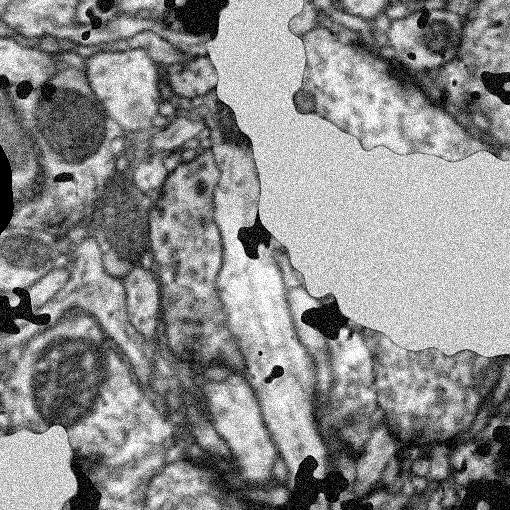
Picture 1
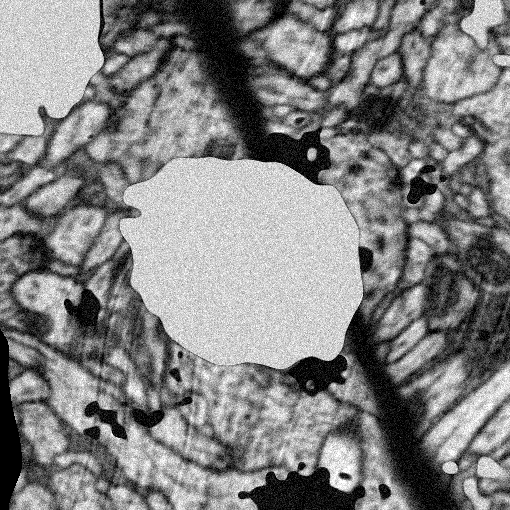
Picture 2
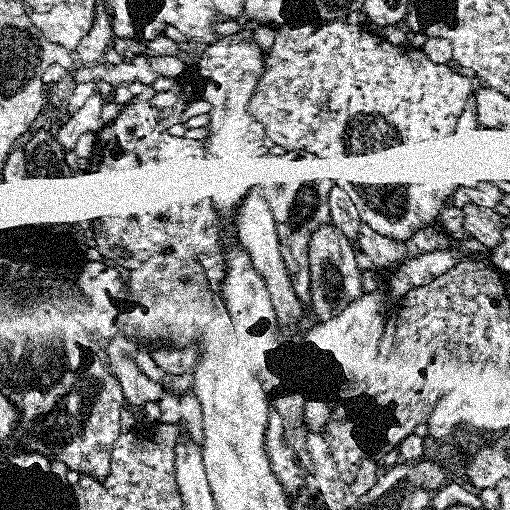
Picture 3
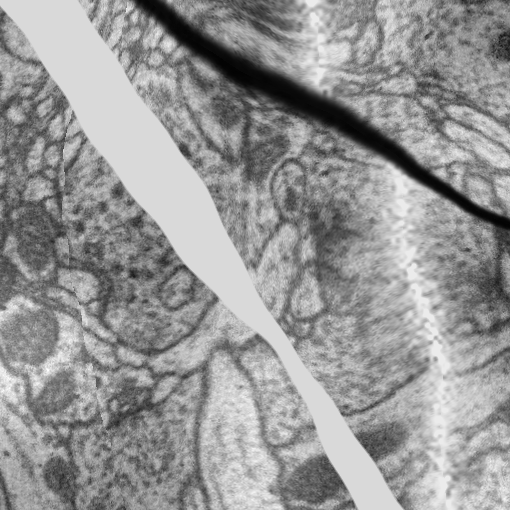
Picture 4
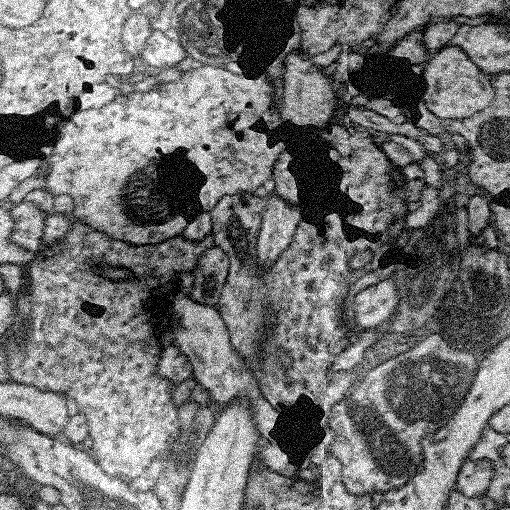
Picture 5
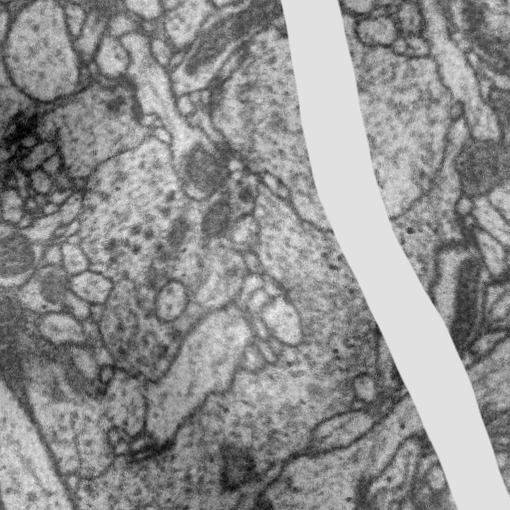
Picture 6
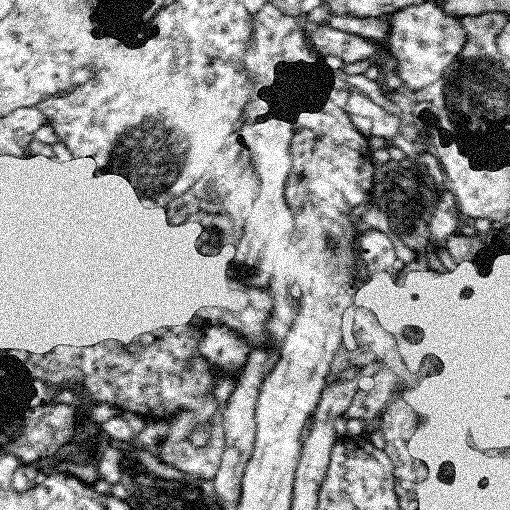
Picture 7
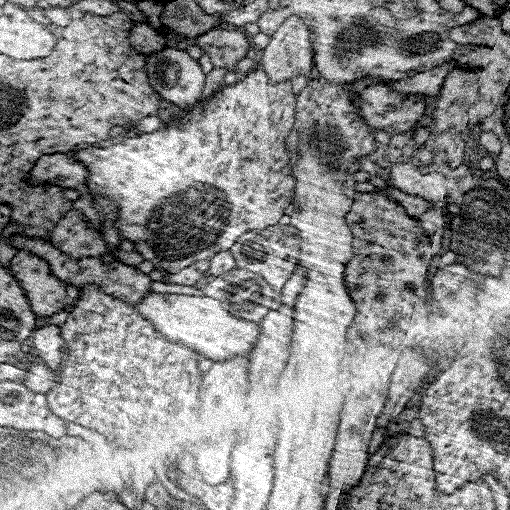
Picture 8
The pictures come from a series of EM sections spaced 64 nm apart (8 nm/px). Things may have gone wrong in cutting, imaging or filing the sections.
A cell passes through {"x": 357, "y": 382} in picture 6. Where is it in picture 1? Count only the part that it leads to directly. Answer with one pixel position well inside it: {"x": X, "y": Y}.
{"x": 422, "y": 466}

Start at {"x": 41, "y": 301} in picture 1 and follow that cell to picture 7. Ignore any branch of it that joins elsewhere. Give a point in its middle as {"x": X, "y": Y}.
{"x": 469, "y": 252}

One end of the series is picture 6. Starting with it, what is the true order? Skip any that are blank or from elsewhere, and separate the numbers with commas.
6, 2, 4, 5, 3, 7, 8, 1

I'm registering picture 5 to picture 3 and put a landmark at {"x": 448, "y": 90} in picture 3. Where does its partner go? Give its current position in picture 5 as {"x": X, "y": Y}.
{"x": 74, "y": 135}

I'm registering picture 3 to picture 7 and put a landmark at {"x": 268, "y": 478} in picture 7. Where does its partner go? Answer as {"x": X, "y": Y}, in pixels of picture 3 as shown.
{"x": 242, "y": 483}

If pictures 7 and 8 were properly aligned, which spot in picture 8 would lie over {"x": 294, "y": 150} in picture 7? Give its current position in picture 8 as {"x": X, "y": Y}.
{"x": 349, "y": 243}

